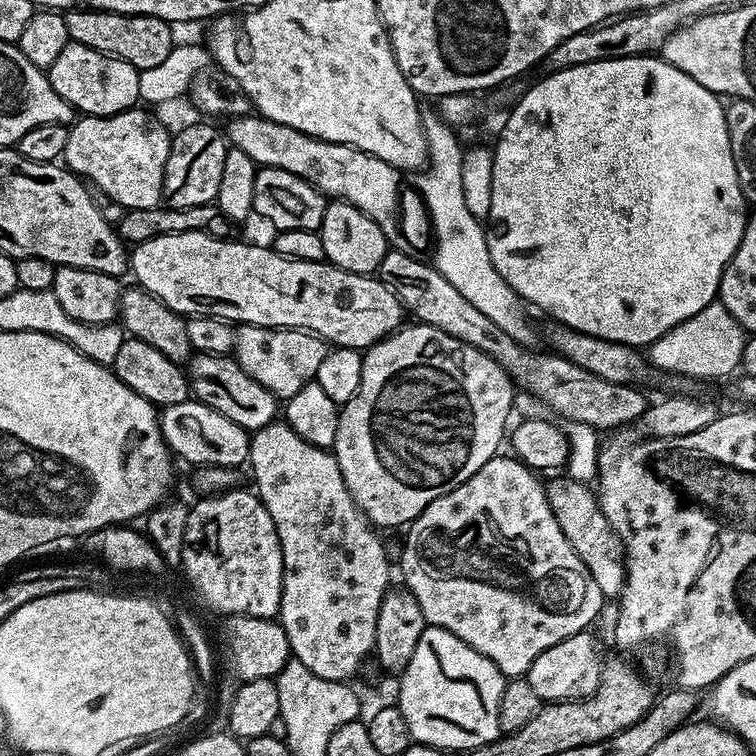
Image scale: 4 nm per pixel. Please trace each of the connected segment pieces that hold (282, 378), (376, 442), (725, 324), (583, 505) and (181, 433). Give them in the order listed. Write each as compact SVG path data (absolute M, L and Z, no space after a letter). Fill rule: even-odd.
M246 324L236 333L234 358L242 366L242 370L246 370L250 378L254 378L254 382L262 382L266 390L270 390L281 401L286 402L294 394L298 394L302 386L315 381L318 366L322 366L322 358L326 358L328 351L330 351L329 345L311 332L294 328L259 328L253 324Z
M419 322L410 324L397 328L385 340L371 344L364 352L362 386L358 386L358 394L354 394L354 398L350 398L350 402L340 409L338 434L334 445L334 455L342 478L352 494L352 500L380 530L400 527L403 529L405 526L411 525L412 521L422 514L422 510L426 510L426 506L430 506L430 502L434 502L434 498L442 498L442 494L450 494L450 490L462 486L462 482L466 482L475 472L482 470L482 466L486 466L486 462L501 451L500 439L503 436L505 439L506 429L509 427L508 415L513 415L514 412L512 379L506 374L506 370L502 370L502 366L498 366L498 362L494 362L494 358L490 358L482 350L446 334L440 328Z
M707 304L694 318L674 326L662 338L650 346L650 364L666 372L677 372L680 376L693 376L696 380L716 380L728 376L741 367L744 359L746 333L739 322L726 311L723 304Z
M571 478L547 481L548 505L558 518L558 526L562 526L562 534L566 534L566 542L574 546L574 554L582 558L586 570L598 582L598 590L602 590L605 598L619 597L626 579L624 567L624 544L619 534L610 526L606 514L602 514L600 502L595 491L592 492L587 483Z
M189 398L181 403L165 405L159 417L160 432L169 451L175 457L190 462L190 465L240 468L247 463L251 441L248 430L231 422L208 404Z

